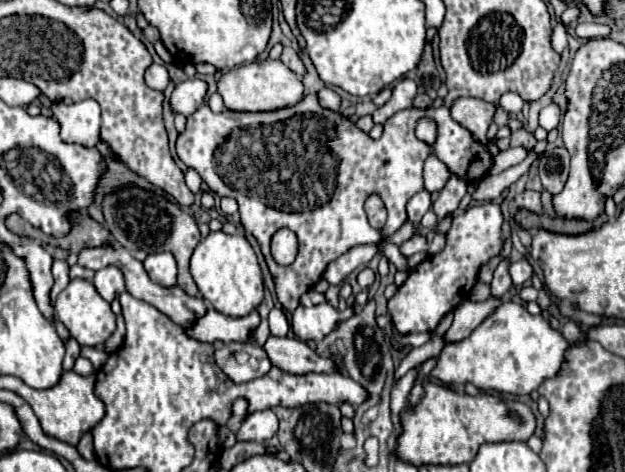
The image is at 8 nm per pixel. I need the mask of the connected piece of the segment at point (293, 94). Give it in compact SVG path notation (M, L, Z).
M281 60L251 62L229 70L219 78L219 94L229 110L237 112L267 112L293 106L303 98L303 84L297 74L293 74Z

